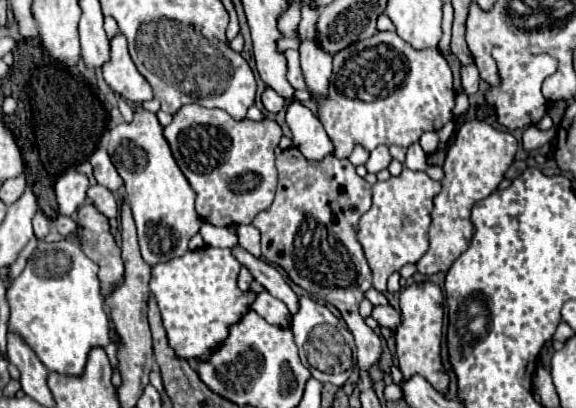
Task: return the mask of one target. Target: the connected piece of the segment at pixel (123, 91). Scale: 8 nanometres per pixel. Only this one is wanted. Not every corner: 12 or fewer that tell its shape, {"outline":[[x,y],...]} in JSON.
{"outline":[[123,34],[111,40],[105,82],[133,104],[153,98],[149,82],[135,70]]}

